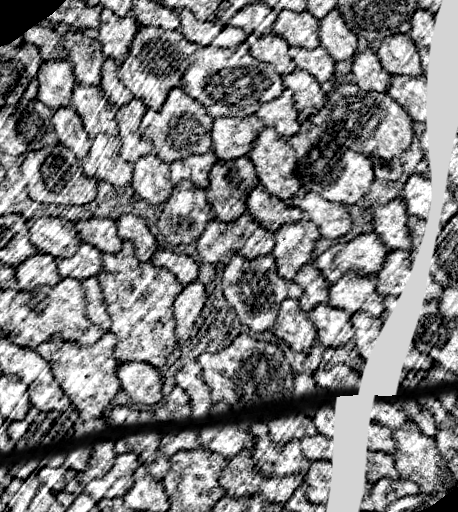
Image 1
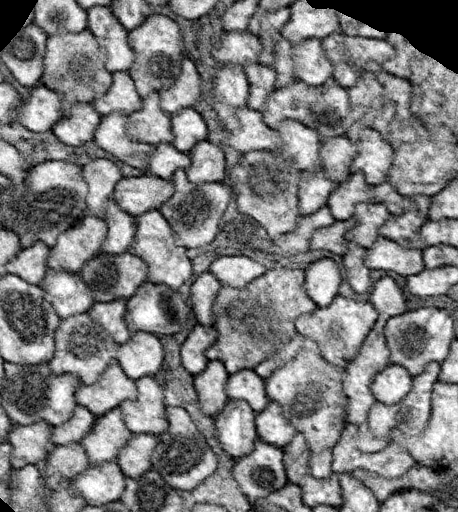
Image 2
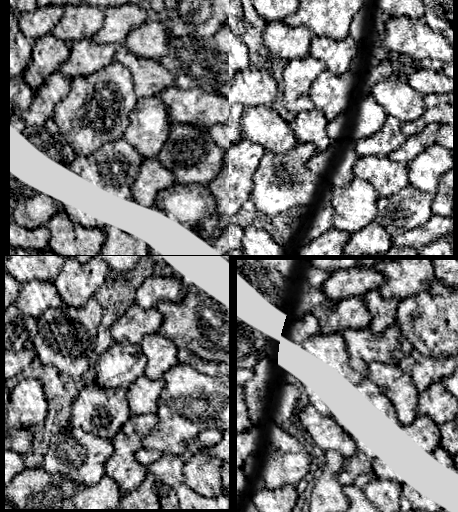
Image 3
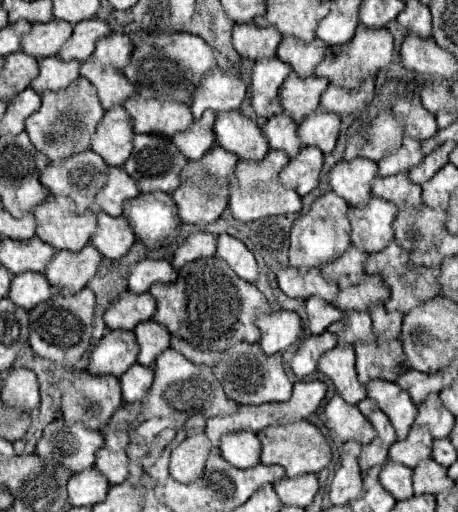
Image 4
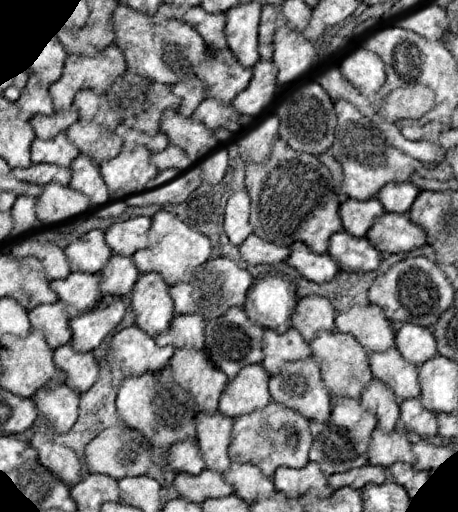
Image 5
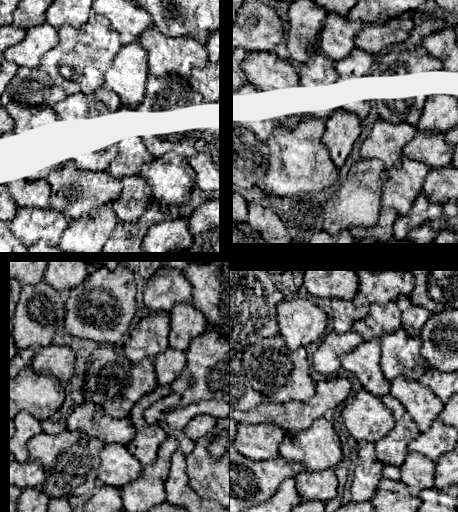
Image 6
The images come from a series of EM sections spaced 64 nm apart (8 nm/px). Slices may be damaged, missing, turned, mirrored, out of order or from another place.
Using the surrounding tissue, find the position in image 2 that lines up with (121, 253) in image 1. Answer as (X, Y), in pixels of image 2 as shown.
(221, 357)

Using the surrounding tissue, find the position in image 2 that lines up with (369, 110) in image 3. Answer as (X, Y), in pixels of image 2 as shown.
(227, 72)

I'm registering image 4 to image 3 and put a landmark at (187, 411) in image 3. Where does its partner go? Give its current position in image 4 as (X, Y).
(175, 400)

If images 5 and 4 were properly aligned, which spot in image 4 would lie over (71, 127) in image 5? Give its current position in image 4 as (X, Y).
(442, 213)

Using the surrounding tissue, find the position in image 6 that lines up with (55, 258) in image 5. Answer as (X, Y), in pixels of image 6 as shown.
(374, 47)

